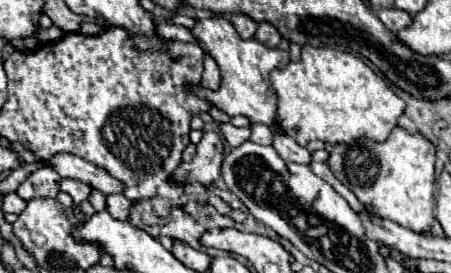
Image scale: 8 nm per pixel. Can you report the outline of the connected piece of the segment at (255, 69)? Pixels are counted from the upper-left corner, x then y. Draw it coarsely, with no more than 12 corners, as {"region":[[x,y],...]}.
{"region":[[224,17],[192,33],[214,57],[218,91],[198,85],[230,117],[244,115],[282,135],[268,73],[288,51],[240,39]]}

